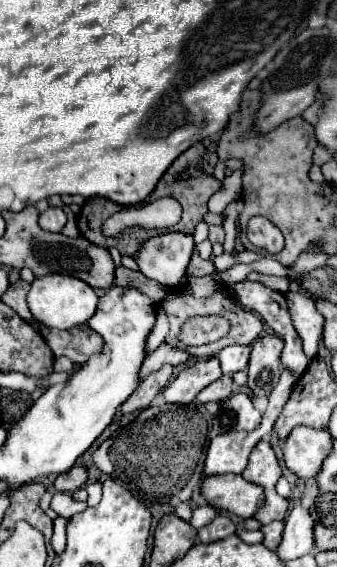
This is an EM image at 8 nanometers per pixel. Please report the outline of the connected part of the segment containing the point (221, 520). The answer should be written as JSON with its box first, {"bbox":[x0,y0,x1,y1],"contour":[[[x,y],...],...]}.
{"bbox":[198,514,236,544],"contour":[[[218,514],[208,526],[204,526],[202,530],[198,530],[198,540],[208,544],[208,542],[216,542],[216,540],[222,540],[230,534],[234,534],[236,528],[234,528],[234,522],[228,518],[228,516],[222,516]]]}

